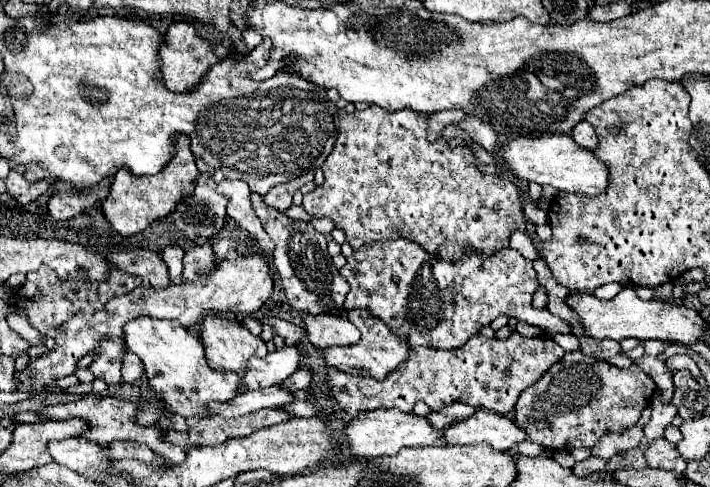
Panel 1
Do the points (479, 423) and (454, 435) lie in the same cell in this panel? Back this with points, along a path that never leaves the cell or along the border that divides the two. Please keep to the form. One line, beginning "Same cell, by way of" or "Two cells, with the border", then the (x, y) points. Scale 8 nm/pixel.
Same cell, by way of (467, 429)

